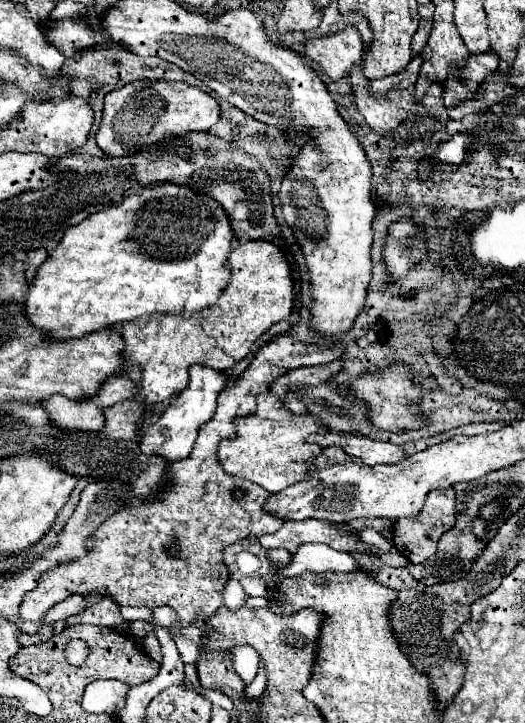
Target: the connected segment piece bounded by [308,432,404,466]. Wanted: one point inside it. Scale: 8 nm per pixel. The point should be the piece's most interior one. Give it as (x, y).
(371, 452)

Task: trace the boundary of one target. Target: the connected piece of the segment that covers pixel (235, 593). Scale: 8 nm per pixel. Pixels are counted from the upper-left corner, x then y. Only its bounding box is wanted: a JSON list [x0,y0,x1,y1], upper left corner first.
[224,580,248,610]

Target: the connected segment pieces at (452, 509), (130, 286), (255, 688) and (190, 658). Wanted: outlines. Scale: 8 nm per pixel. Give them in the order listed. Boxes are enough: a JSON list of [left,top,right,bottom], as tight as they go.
[[394,488,456,564],[24,184,234,340],[248,660,268,696],[174,634,200,664]]

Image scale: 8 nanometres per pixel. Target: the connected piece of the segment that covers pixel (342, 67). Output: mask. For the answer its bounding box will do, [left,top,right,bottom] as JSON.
[304,26,362,80]

